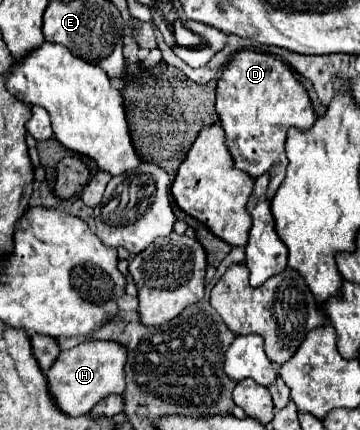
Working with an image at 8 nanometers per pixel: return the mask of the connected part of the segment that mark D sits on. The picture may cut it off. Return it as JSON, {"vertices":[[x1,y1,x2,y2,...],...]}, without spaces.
{"vertices":[[242,50,232,56,232,62,224,68,216,90,216,114,226,134,228,152,234,158,234,166,252,178,262,174,270,176,268,198,272,198,286,174,286,132,296,126,308,130,316,122,308,92,294,78,294,72,284,66,272,54,260,54]]}

